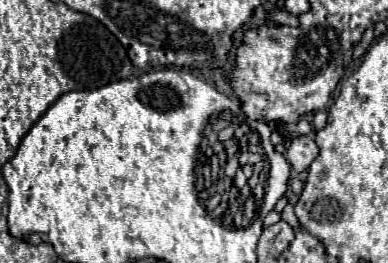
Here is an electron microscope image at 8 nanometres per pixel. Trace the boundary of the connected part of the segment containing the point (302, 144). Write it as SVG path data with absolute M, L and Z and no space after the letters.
M296 136L286 150L286 158L296 172L304 172L318 156L318 146L310 136Z

